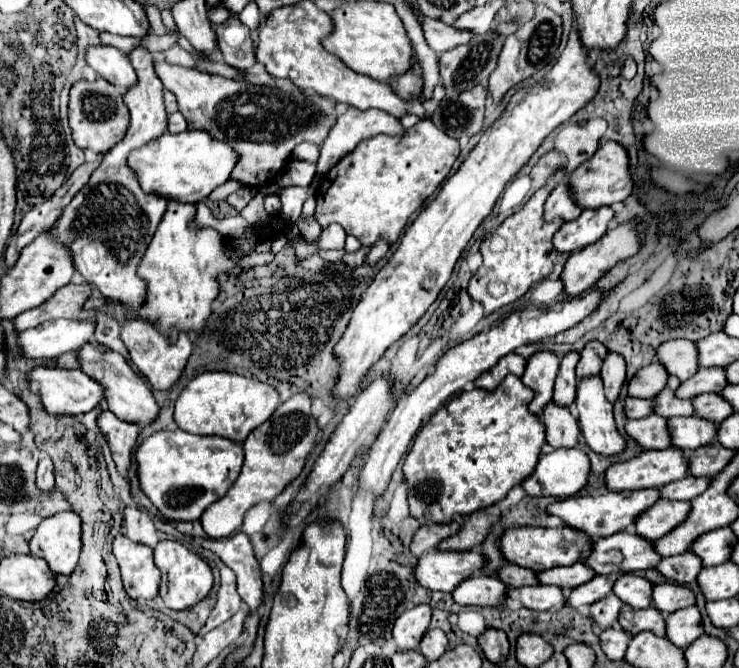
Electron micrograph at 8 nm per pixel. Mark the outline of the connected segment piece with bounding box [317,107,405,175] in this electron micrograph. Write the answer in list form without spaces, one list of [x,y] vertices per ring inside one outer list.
[[[349,107],[347,113],[343,113],[335,127],[331,129],[325,147],[321,147],[321,157],[317,161],[317,173],[325,175],[333,165],[337,165],[347,153],[351,153],[359,141],[369,139],[379,133],[387,135],[405,135],[405,127],[401,125],[399,119],[389,121],[391,117],[383,111],[369,109],[369,111],[359,111]]]

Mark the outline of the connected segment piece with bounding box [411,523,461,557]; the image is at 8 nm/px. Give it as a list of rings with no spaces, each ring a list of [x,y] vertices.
[[[435,523],[421,525],[419,531],[413,537],[413,543],[411,543],[413,555],[421,557],[423,553],[427,553],[431,549],[437,549],[441,541],[445,541],[451,535],[455,535],[459,529],[461,529],[459,523],[453,523],[453,525],[435,525]]]

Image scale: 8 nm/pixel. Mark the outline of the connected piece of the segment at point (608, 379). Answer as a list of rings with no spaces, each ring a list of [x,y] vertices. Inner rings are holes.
[[[609,353],[605,359],[605,365],[601,369],[601,379],[603,379],[603,389],[605,397],[609,403],[615,403],[619,397],[619,391],[625,381],[625,359],[617,353]]]

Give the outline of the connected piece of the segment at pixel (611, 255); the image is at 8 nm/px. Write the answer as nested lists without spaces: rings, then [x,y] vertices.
[[[625,223],[625,225],[617,225],[613,229],[609,229],[599,241],[595,241],[593,245],[587,245],[585,249],[569,255],[565,269],[561,273],[561,281],[563,281],[563,295],[565,297],[577,297],[581,293],[585,293],[589,287],[593,287],[617,261],[623,261],[631,255],[635,255],[639,249],[639,239],[637,233],[633,229],[633,223]]]

